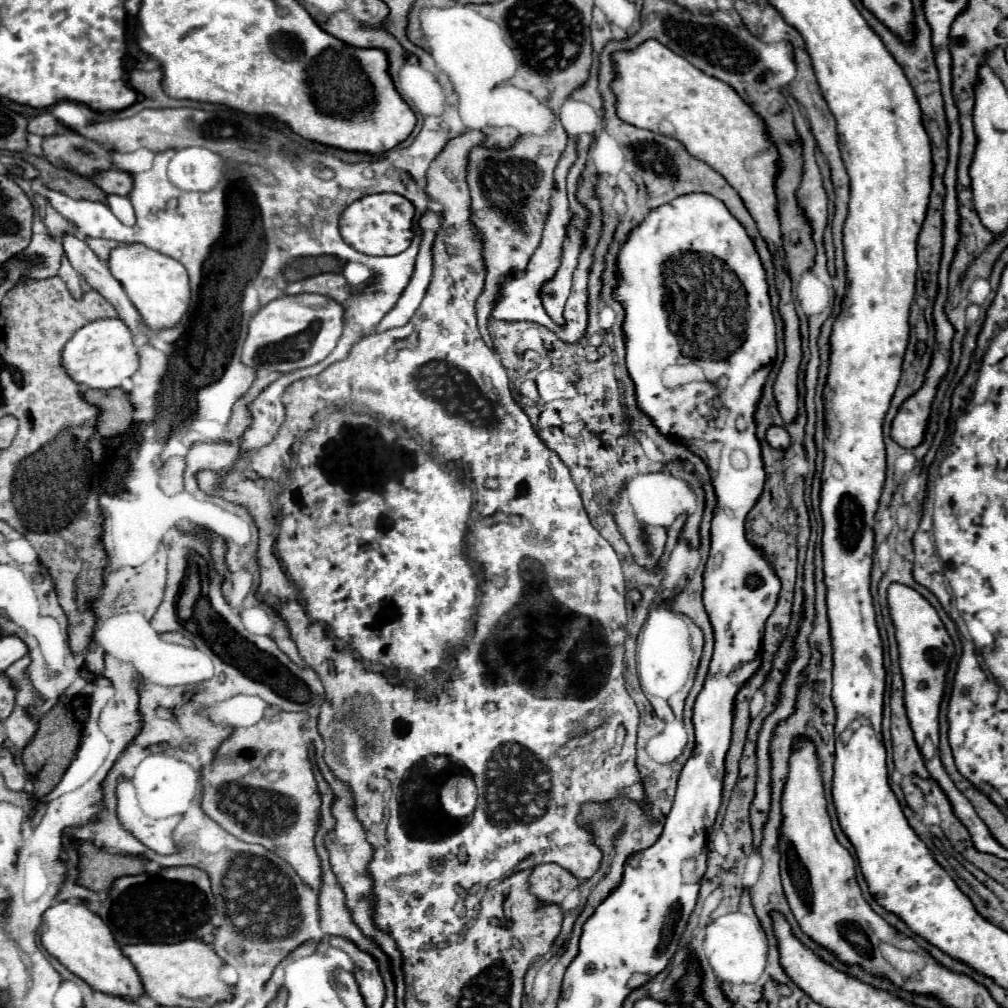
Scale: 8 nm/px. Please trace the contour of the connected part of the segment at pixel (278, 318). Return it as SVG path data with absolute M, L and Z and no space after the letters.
M282 294L252 316L242 350L242 362L256 370L270 368L280 372L292 372L318 364L334 350L342 334L342 324L342 304L336 300L322 294Z

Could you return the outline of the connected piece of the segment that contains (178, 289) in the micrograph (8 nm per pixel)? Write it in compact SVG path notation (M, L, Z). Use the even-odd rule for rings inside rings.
M122 244L110 254L110 272L124 286L128 298L152 330L174 328L190 308L190 280L186 268L156 250L146 248L144 244Z

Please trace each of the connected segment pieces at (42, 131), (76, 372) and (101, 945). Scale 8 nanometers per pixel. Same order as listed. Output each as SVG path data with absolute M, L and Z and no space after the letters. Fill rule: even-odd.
M44 112L44 114L30 120L28 132L40 134L40 136L52 136L52 134L60 132L60 122L50 112Z
M106 318L106 320L94 320L86 326L82 326L74 338L66 344L62 352L62 364L72 380L76 380L80 386L86 388L116 388L126 378L130 378L138 366L140 356L134 348L134 338L130 328L120 318Z
M62 902L58 906L48 908L44 914L42 944L72 974L80 976L94 990L116 996L116 998L144 996L142 978L138 976L138 970L130 962L130 958L124 956L124 952L122 952L120 944L114 940L110 928L106 928L106 922L98 914L90 912L88 906Z

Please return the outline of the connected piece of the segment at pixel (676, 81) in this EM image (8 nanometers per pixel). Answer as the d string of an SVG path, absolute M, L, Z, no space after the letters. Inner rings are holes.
M646 40L644 44L640 44L632 52L612 54L612 62L618 68L618 76L612 82L612 90L616 92L616 98L618 98L618 116L636 128L646 128L656 134L676 138L678 142L682 142L686 146L686 150L694 158L706 162L710 168L714 168L718 174L722 174L728 180L728 184L740 194L748 212L756 220L762 238L768 242L768 248L770 248L770 252L774 256L774 264L776 264L776 286L780 292L780 314L782 314L784 326L786 326L786 332L784 332L786 358L784 358L784 364L782 364L780 374L774 384L774 396L776 396L776 404L778 404L782 420L786 424L790 424L796 420L796 414L798 414L798 370L800 370L800 362L802 362L802 340L800 340L798 314L796 314L796 308L792 302L792 290L790 290L792 282L790 282L790 274L786 272L786 252L782 248L782 230L778 224L778 200L774 196L774 180L778 180L778 148L774 148L774 142L770 140L770 136L766 136L766 124L762 124L762 116L758 116L754 112L754 108L750 104L746 104L734 92L734 88L730 84L726 84L718 78L706 76L702 70L694 68L686 58L674 54L664 44L660 44L656 40Z

